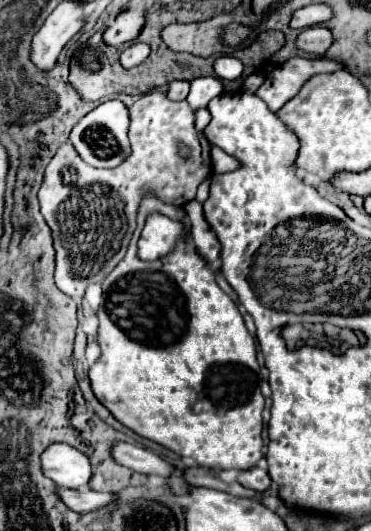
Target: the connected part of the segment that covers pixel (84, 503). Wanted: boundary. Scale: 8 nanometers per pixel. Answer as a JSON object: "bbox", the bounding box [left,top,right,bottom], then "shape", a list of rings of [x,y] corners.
{"bbox":[56,487,112,513],"shape":[[[80,487],[80,489],[56,489],[56,495],[60,497],[60,501],[78,513],[88,513],[94,511],[98,507],[106,507],[112,503],[112,495],[110,493],[96,493],[88,487]]]}

